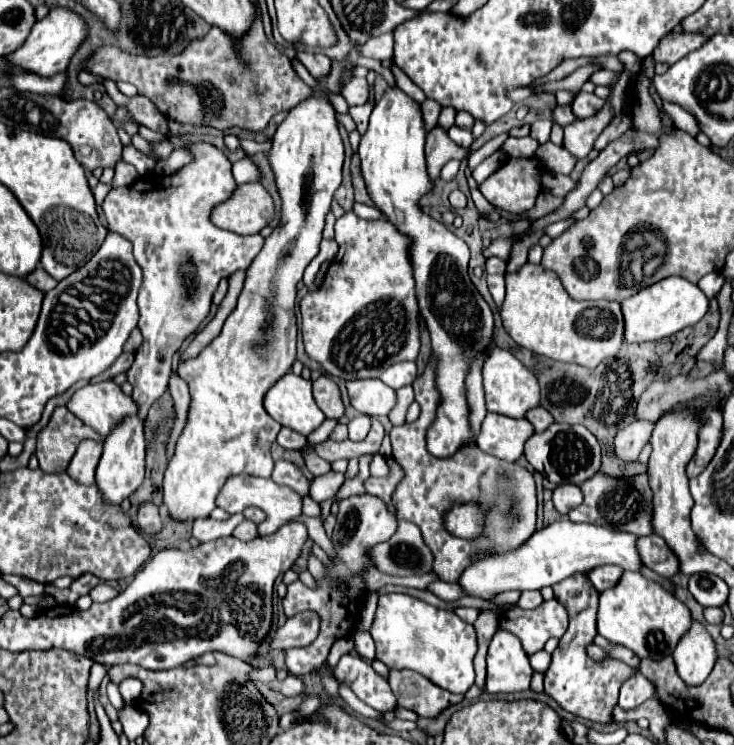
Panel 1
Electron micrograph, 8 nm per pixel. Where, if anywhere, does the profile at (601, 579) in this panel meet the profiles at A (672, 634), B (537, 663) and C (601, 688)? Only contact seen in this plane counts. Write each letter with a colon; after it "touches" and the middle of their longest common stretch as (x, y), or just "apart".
A: touches (615, 584)
B: apart
C: touches (592, 583)

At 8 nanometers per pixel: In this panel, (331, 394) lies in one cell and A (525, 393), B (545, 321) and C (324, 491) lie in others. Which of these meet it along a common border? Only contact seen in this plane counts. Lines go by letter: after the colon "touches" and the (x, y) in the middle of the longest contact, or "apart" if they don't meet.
A: apart
B: apart
C: apart

